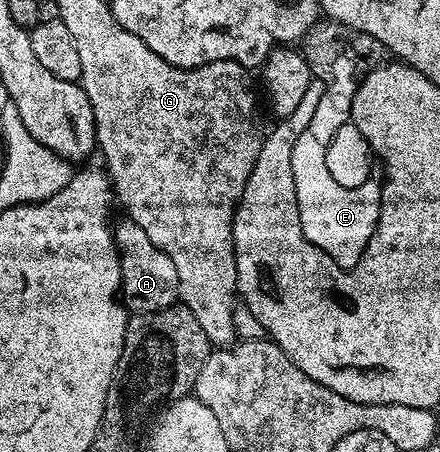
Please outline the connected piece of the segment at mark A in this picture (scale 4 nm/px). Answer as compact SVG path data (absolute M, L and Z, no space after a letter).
M128 217L113 227L114 242L118 245L120 268L122 269L122 289L120 301L130 314L151 314L166 310L179 301L178 277L172 260L152 240L148 240L148 232L140 228Z

